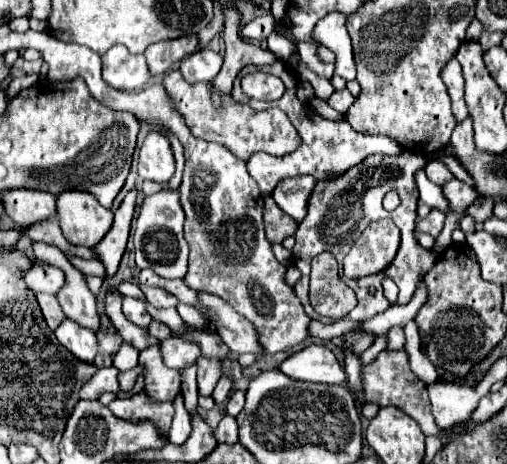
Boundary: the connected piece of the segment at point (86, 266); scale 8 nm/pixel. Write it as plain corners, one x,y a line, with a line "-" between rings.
71,256
69,260
71,260
71,264
73,264
77,270
81,270
83,274
107,278
107,274
105,274
105,270
103,270
103,264
101,264
99,260
83,260
83,258
75,258
75,256

